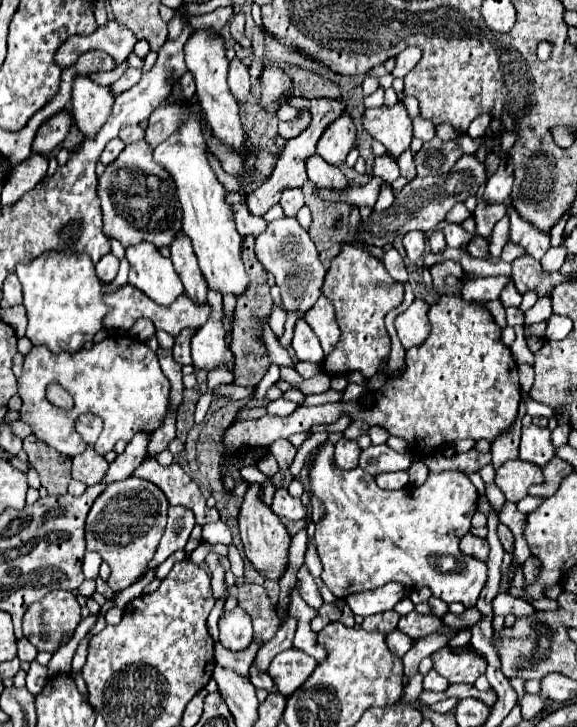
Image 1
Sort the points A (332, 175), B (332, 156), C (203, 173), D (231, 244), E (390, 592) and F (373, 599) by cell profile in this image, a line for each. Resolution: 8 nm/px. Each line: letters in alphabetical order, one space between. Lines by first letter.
A
B
C D
E F

